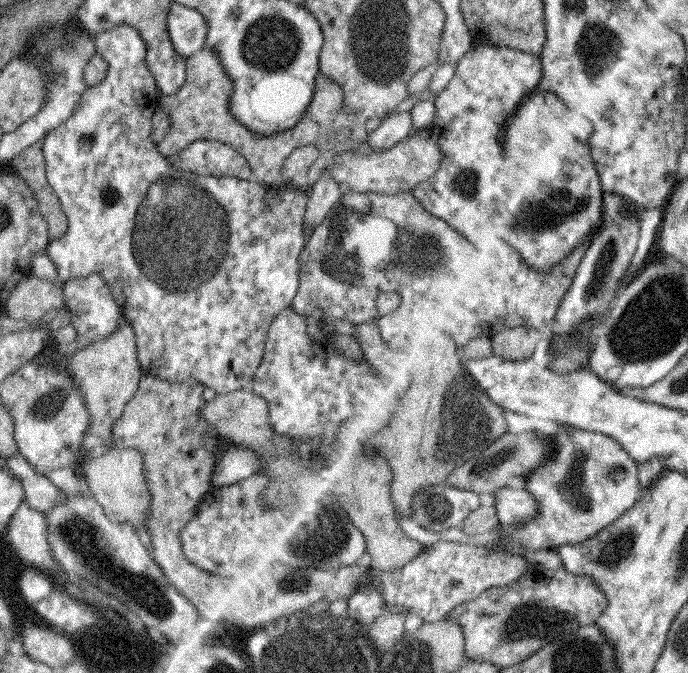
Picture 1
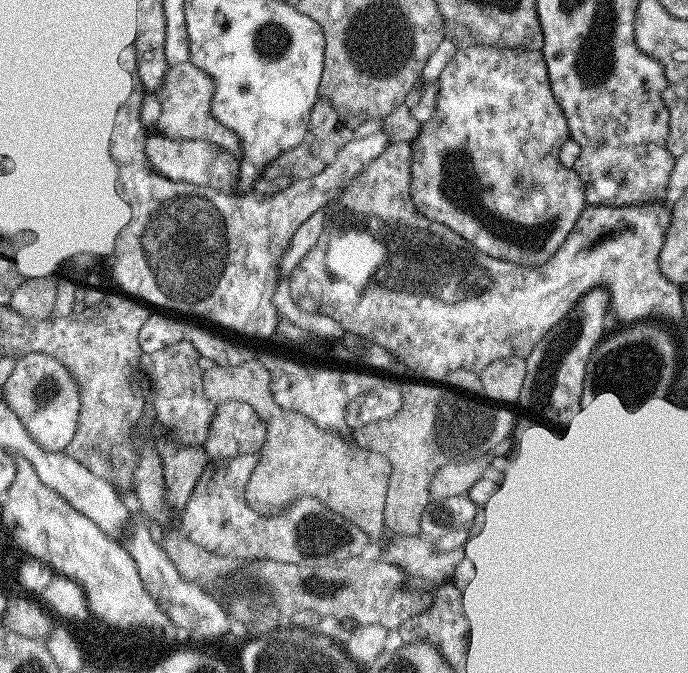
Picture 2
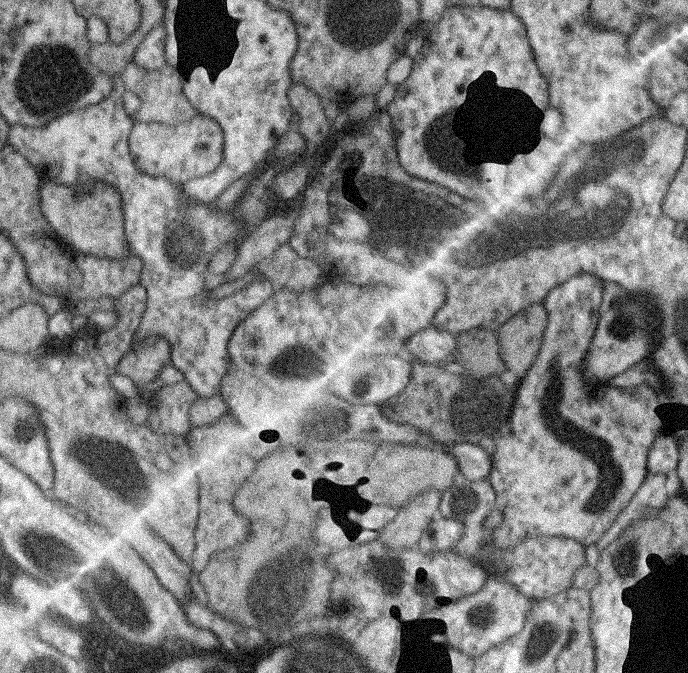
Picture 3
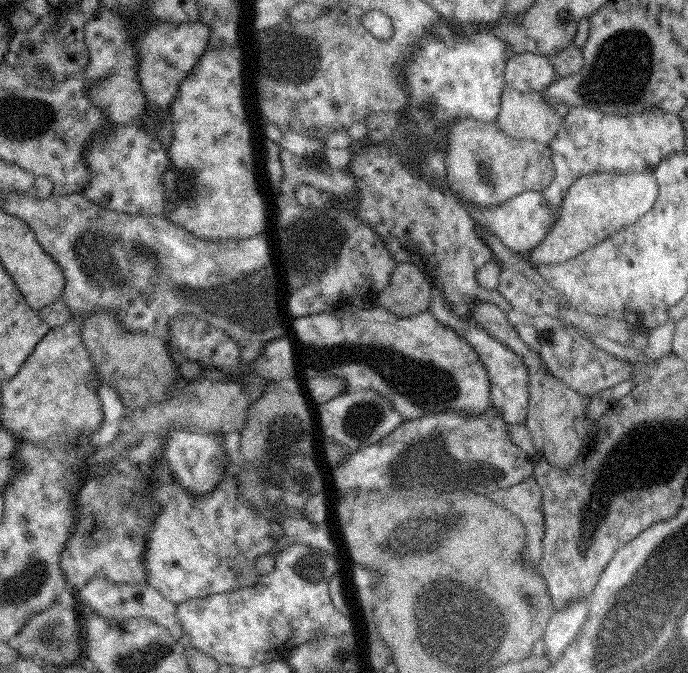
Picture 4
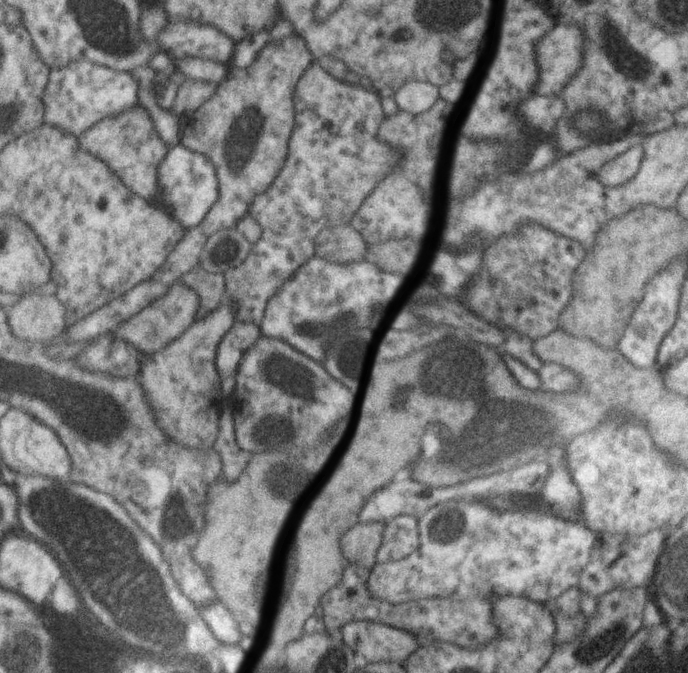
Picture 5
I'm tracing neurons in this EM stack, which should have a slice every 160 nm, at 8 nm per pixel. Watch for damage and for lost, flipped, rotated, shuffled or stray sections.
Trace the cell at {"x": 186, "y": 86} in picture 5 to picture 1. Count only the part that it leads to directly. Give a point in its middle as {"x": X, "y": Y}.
{"x": 207, "y": 98}

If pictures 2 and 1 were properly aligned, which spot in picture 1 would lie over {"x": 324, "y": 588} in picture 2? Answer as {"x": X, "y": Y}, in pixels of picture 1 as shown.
{"x": 326, "y": 592}

